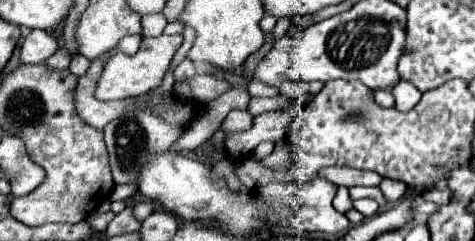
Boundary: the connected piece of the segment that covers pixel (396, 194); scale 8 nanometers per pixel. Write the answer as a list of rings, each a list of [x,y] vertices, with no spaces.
[[[383,179],[383,183],[381,183],[379,187],[381,187],[381,191],[385,193],[387,201],[391,201],[391,203],[401,201],[401,199],[405,197],[407,189],[409,189],[409,185],[405,185],[405,183],[401,183],[401,181],[393,181],[393,179]]]

